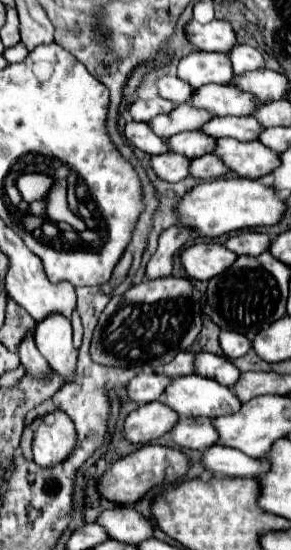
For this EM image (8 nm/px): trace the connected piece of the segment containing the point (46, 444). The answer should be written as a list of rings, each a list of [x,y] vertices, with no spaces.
[[[51,410],[37,416],[33,430],[33,460],[39,466],[55,466],[63,462],[75,446],[73,422],[61,412]]]

